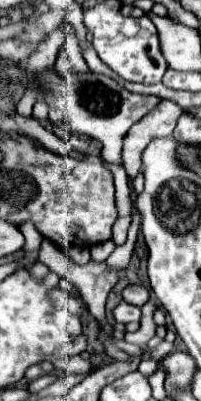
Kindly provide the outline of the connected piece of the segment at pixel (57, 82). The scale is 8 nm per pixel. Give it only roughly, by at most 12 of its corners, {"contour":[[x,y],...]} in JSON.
{"contour":[[55,68],[37,80],[67,112],[69,130],[97,138],[121,160],[127,130],[163,100],[103,74]]}

